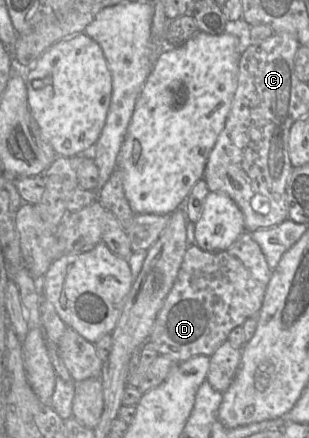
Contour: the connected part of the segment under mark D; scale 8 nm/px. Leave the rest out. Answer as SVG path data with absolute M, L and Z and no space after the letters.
M249 231L226 250L208 252L195 243L187 247L174 284L157 313L149 340L159 354L184 362L196 355L210 357L231 330L261 309L272 270Z

